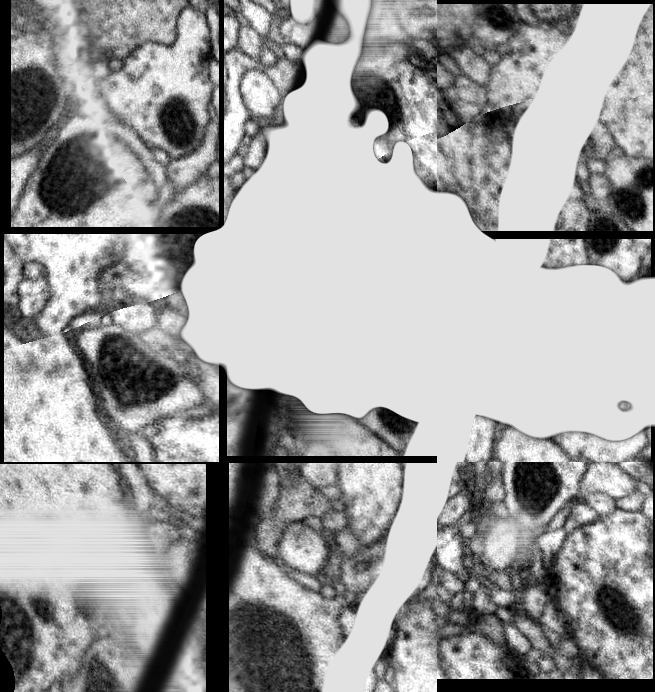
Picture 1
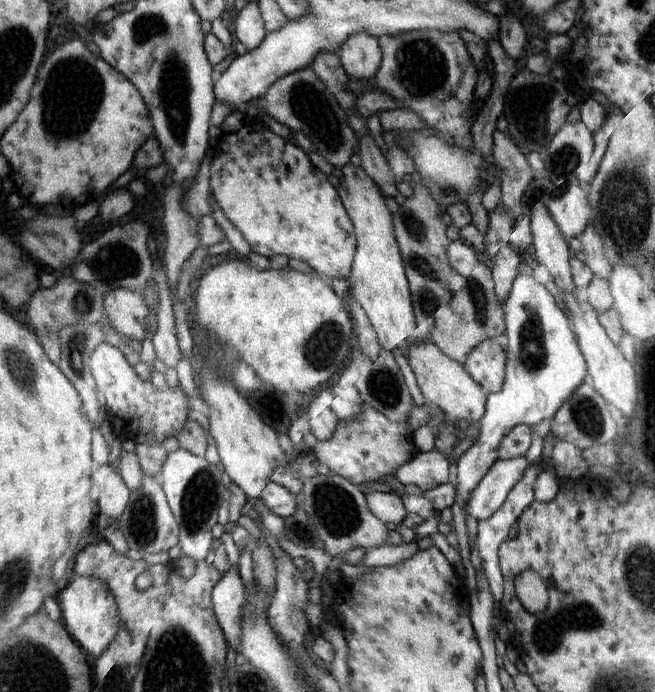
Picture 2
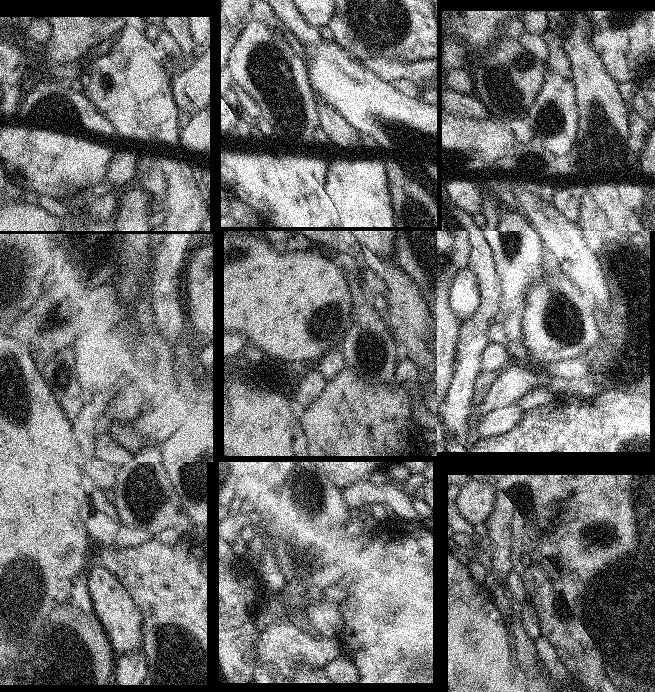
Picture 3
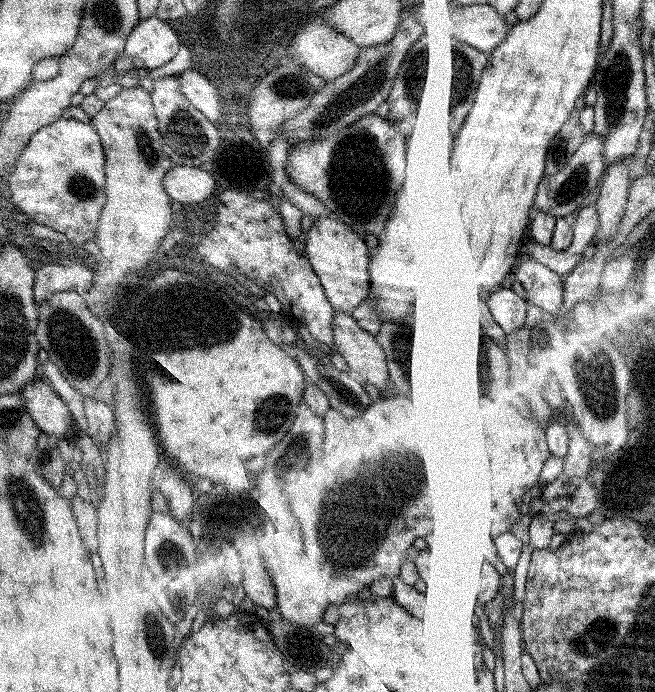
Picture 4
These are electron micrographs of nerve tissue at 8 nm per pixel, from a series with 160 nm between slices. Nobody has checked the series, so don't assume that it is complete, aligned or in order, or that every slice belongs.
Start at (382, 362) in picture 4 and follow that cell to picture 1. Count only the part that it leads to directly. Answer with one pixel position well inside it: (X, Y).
(518, 449)

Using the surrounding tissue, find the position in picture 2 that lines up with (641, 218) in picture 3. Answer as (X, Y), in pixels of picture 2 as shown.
(652, 287)

